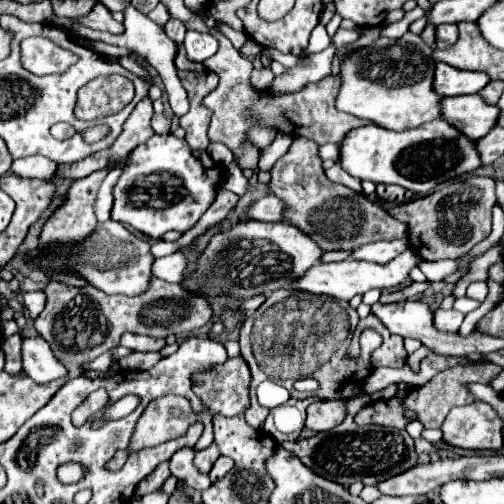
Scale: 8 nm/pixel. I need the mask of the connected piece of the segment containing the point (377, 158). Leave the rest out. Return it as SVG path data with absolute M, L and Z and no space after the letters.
M432 120L404 132L384 130L376 124L354 128L340 142L340 166L358 180L398 184L406 190L426 194L448 178L474 172L480 166L480 160L478 152L474 152L472 140L454 132L444 120Z

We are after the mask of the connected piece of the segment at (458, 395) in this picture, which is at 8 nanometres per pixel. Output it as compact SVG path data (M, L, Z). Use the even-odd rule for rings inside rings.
M474 362L468 366L454 366L444 370L442 374L438 374L438 378L432 378L432 382L428 382L424 388L414 388L406 400L404 406L414 410L418 414L418 420L424 424L424 428L440 428L446 414L454 408L454 406L466 406L470 402L474 402L474 396L466 390L468 382L482 382L488 384L494 376L498 376L502 372L502 368L498 364L492 362Z

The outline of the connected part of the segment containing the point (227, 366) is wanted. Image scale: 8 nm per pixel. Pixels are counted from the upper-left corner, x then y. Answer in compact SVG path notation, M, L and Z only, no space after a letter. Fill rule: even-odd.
M234 356L228 358L224 364L214 364L214 368L204 370L204 372L196 372L192 376L192 392L202 400L204 404L204 414L206 416L214 416L214 414L222 414L222 416L236 416L248 410L250 406L250 398L248 398L248 386L250 386L250 368L246 364L246 360L242 356Z

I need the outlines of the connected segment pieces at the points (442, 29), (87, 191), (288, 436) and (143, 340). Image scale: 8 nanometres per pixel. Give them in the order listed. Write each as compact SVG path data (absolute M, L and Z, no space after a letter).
M440 24L436 28L436 48L448 48L458 38L458 28L454 24Z
M94 172L72 182L62 206L46 220L40 234L40 246L78 242L82 236L90 236L96 228L96 216L92 210L94 196L106 174L108 172Z
M310 396L306 400L290 398L286 404L272 408L266 418L264 432L270 434L278 444L298 440L304 428L304 420L306 420L306 408L314 402L318 402L316 396Z
M126 332L122 336L122 346L134 350L134 352L160 352L164 348L166 340L164 338L152 338L152 336L140 336Z

